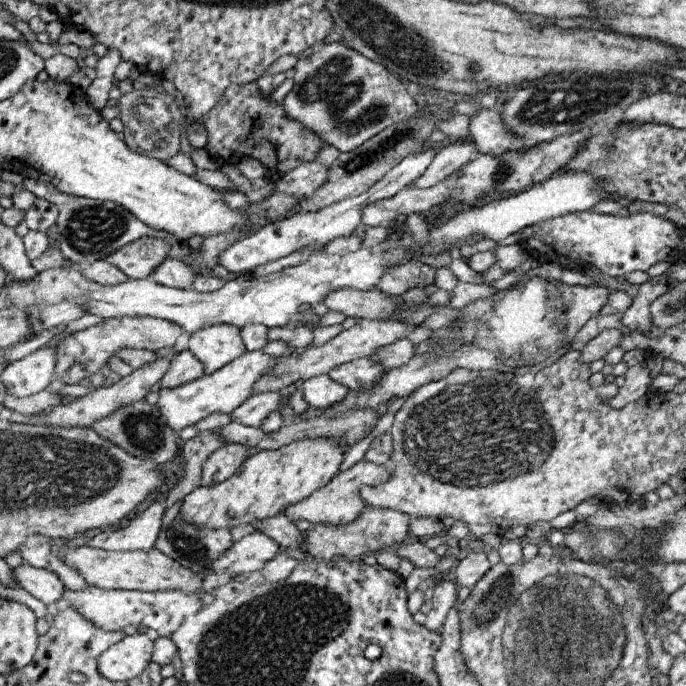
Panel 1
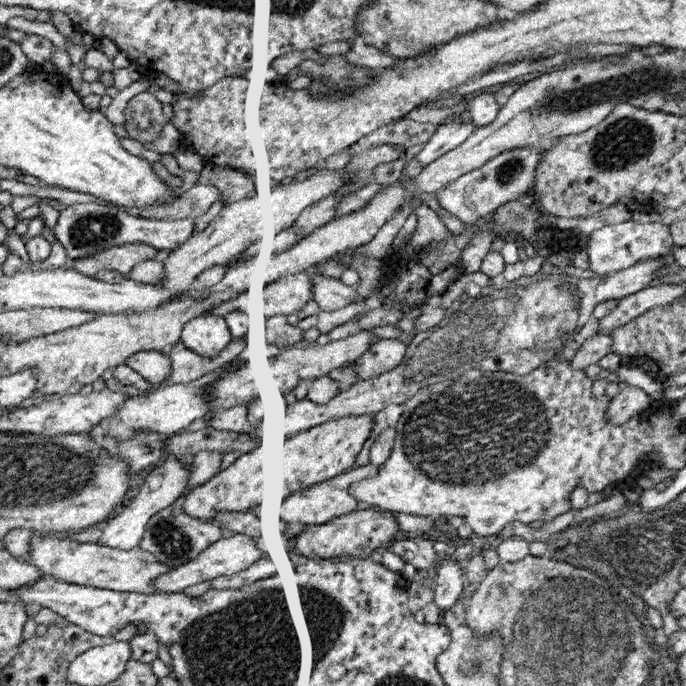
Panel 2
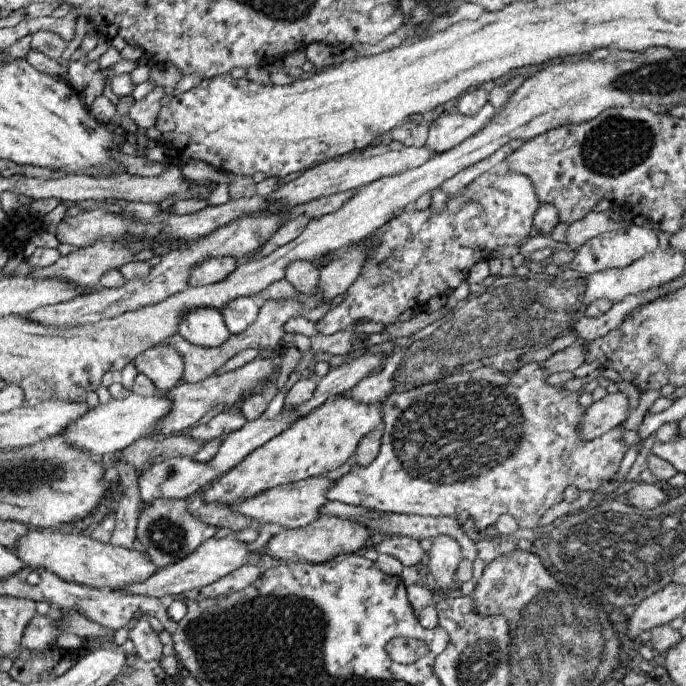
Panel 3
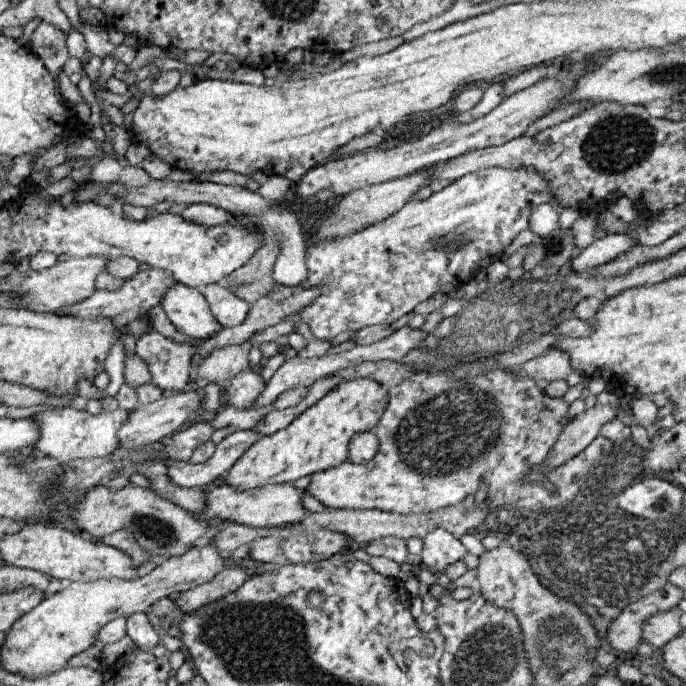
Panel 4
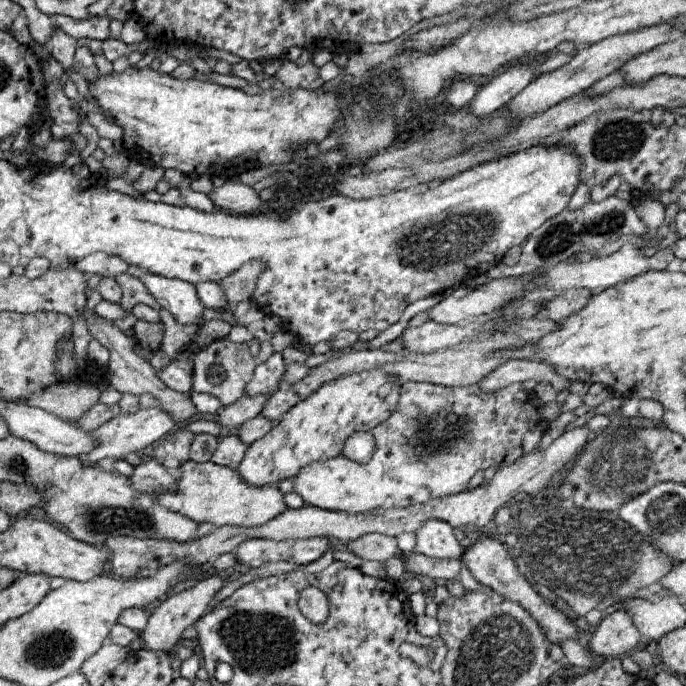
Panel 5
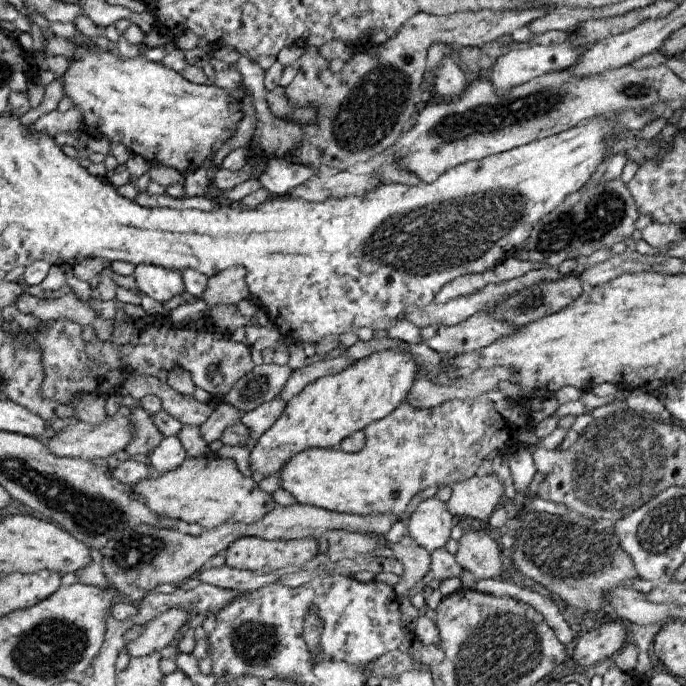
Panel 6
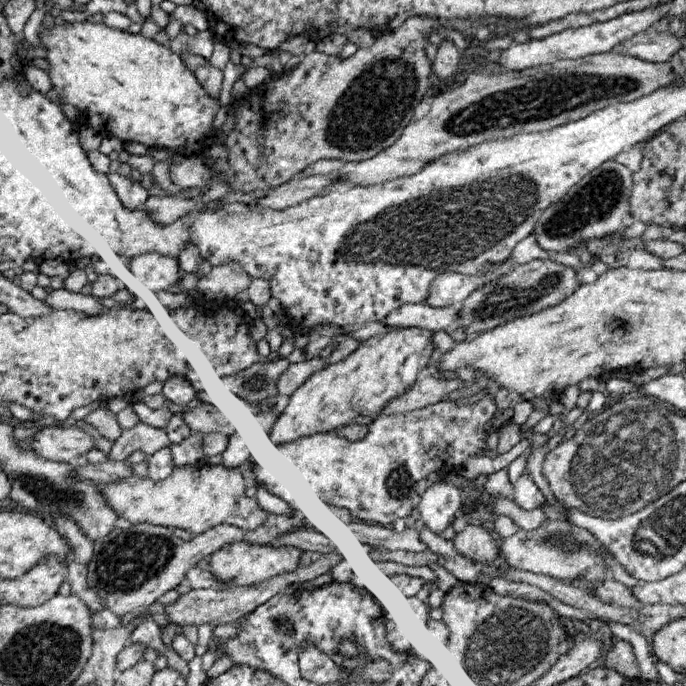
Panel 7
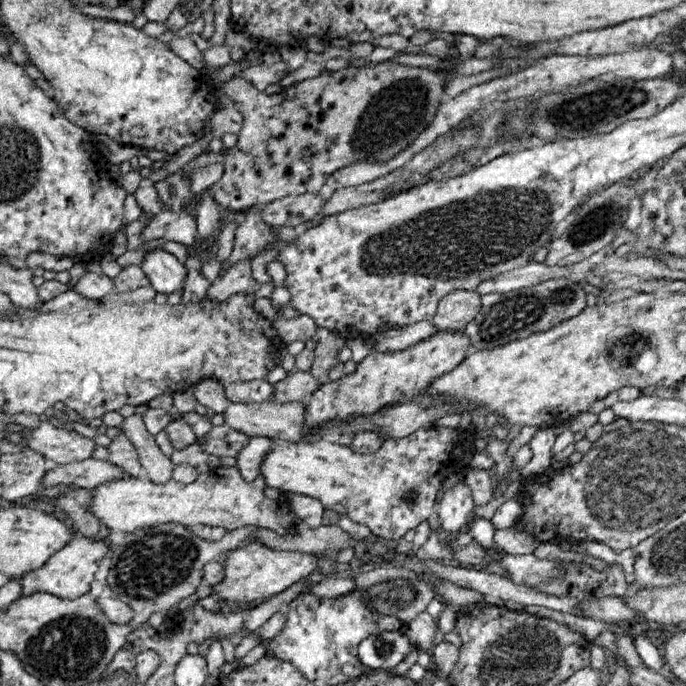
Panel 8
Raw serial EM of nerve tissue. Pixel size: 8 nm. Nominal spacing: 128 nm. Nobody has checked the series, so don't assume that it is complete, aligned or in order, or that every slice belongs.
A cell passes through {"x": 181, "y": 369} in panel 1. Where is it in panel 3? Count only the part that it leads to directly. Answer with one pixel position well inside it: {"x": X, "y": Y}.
{"x": 200, "y": 363}

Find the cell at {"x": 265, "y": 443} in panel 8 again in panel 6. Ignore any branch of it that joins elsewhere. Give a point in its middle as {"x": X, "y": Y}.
{"x": 259, "y": 420}

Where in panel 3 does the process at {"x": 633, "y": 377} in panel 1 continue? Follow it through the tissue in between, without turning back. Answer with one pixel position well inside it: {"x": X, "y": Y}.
{"x": 610, "y": 413}

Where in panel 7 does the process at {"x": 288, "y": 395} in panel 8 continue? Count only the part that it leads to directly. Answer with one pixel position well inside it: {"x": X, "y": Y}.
{"x": 291, "y": 379}

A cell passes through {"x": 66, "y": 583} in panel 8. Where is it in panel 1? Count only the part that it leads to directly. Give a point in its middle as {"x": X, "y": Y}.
{"x": 5, "y": 641}

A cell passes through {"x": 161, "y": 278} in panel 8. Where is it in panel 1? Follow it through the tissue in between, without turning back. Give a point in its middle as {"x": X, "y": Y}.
{"x": 215, "y": 347}

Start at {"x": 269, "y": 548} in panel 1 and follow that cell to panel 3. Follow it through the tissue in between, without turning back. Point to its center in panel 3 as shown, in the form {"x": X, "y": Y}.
{"x": 216, "y": 558}

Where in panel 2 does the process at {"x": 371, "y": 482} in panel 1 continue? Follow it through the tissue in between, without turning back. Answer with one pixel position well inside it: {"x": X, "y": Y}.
{"x": 315, "y": 505}

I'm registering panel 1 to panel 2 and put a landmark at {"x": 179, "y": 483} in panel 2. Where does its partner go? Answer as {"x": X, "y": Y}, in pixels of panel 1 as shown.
{"x": 185, "y": 482}

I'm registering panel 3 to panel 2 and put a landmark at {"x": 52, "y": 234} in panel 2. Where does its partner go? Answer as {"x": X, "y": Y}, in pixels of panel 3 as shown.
{"x": 56, "y": 234}

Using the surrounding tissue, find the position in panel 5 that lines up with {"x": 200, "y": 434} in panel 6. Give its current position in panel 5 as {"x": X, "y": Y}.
{"x": 200, "y": 434}

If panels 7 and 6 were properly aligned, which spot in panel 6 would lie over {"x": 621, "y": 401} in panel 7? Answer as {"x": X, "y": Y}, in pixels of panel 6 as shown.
{"x": 614, "y": 408}

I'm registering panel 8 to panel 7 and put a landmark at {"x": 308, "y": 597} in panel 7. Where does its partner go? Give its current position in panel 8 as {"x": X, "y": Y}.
{"x": 331, "y": 599}

